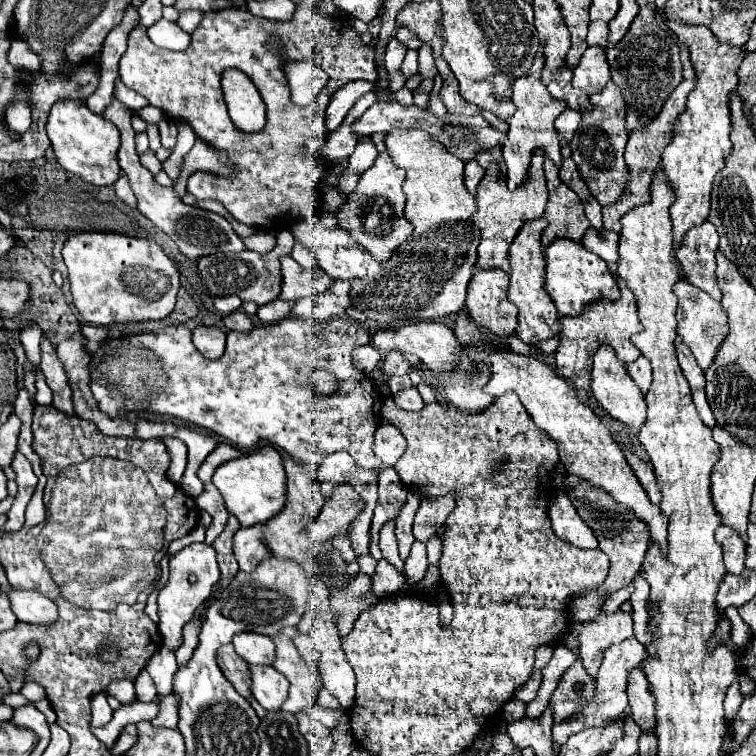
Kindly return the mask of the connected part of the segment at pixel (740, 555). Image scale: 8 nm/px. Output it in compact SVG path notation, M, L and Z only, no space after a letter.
M719 526L715 538L723 544L725 568L731 574L741 574L745 568L745 540L741 534L735 534L735 530L729 530L729 526Z

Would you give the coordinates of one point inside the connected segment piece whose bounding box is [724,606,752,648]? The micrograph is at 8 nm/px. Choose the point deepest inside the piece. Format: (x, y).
(740, 632)

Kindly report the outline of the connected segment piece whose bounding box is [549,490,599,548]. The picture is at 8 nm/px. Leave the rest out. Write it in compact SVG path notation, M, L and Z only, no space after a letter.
M563 490L555 492L555 498L549 506L549 518L553 532L561 540L567 540L579 548L597 548L599 542L593 530L583 522L583 518L577 514L575 506Z

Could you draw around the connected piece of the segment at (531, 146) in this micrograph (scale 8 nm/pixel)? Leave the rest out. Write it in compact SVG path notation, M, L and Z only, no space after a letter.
M543 46L539 48L533 66L529 68L527 76L521 76L513 82L513 104L515 104L515 114L509 120L509 132L507 132L507 140L503 146L503 160L507 164L507 184L513 190L515 186L519 186L525 180L531 156L535 148L543 148L545 156L549 156L557 166L561 166L561 150L559 150L559 138L555 134L555 118L567 108L563 100L555 100L545 84L541 82L541 70L545 64L545 56L543 56Z

